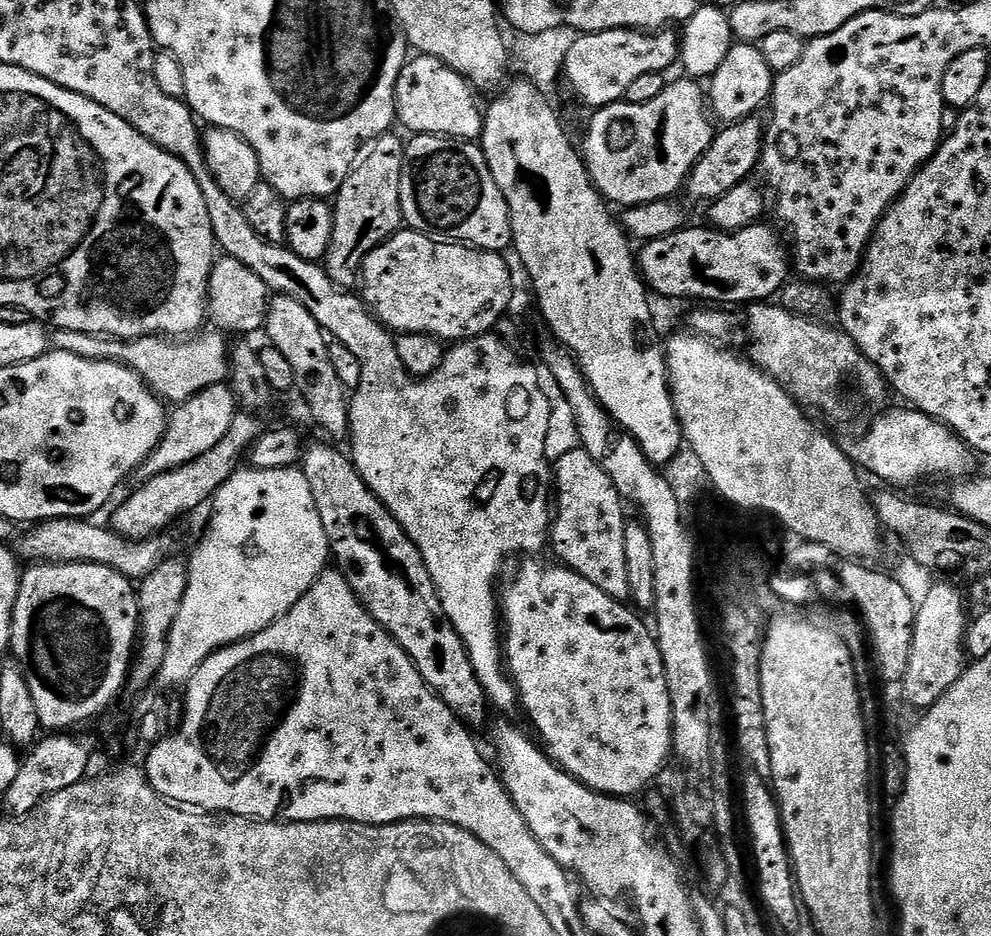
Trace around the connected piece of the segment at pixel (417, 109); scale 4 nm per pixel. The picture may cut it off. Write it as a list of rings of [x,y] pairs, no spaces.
[[[416,54],[404,65],[402,74],[398,74],[396,118],[412,134],[476,142],[484,133],[484,112],[475,95],[472,85],[450,66],[433,56]]]

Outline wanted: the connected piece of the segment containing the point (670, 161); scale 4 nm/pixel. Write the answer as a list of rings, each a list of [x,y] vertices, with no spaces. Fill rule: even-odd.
[[[679,78],[673,82],[665,83],[662,94],[658,94],[658,98],[653,98],[645,104],[629,104],[627,102],[617,102],[607,104],[604,108],[595,109],[591,113],[592,121],[588,124],[588,129],[584,132],[584,148],[582,144],[582,161],[584,167],[588,170],[588,177],[591,180],[592,187],[604,197],[609,205],[615,206],[620,204],[621,209],[633,208],[639,204],[649,204],[655,200],[667,200],[677,195],[676,191],[683,189],[688,183],[688,176],[692,173],[692,167],[698,162],[698,158],[702,158],[702,154],[706,154],[706,150],[710,146],[714,135],[713,121],[710,119],[709,109],[706,107],[706,92],[697,81],[691,78]]]

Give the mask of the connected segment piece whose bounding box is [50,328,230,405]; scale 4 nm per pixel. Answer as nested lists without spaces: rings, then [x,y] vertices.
[[[58,328],[51,333],[50,344],[55,351],[69,352],[87,360],[115,360],[126,364],[135,372],[139,372],[145,384],[160,397],[161,401],[172,400],[171,403],[177,405],[206,390],[211,384],[221,383],[225,379],[230,368],[230,348],[224,345],[223,335],[215,335],[201,335],[199,338],[185,339],[183,342],[173,342],[159,336],[143,336],[137,340],[117,342],[112,338]]]

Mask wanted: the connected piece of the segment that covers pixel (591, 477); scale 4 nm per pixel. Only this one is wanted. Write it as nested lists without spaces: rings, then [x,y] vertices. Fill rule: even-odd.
[[[574,446],[569,452],[564,452],[554,460],[554,515],[550,520],[550,552],[557,556],[563,567],[571,568],[582,578],[586,578],[598,586],[608,596],[623,601],[629,595],[628,575],[626,574],[626,530],[624,525],[625,501],[620,499],[620,492],[610,482],[606,470],[598,466],[594,458],[590,458],[587,450],[581,446]]]

